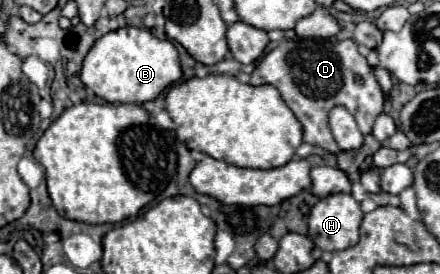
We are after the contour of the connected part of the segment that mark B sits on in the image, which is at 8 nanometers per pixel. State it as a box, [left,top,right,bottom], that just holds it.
[82,26,182,104]

